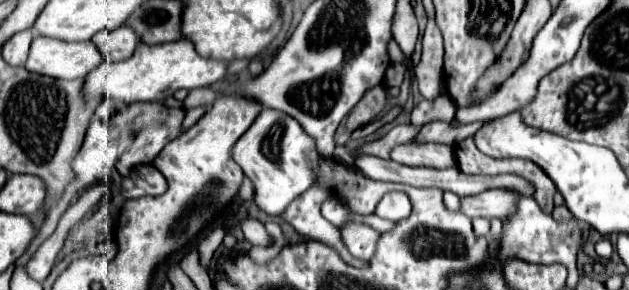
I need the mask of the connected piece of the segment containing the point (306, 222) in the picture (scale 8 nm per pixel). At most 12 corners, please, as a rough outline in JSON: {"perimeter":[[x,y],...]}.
{"perimeter":[[318,185],[298,195],[280,217],[296,231],[334,247],[346,263],[352,259],[338,229],[322,217],[320,205],[330,191]]}

